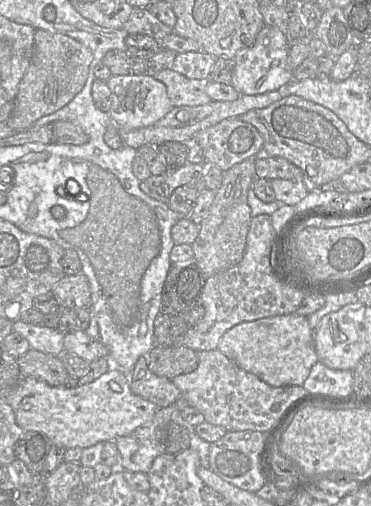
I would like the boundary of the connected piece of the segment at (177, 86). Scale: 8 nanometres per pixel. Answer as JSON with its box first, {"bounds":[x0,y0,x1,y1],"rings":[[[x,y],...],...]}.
{"bounds":[153,68,212,107],"rings":[[[171,68],[157,72],[153,77],[166,86],[173,107],[200,106],[212,101],[206,93],[204,80],[187,78]]]}

